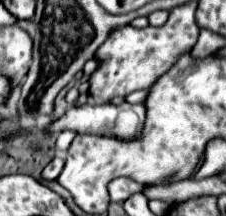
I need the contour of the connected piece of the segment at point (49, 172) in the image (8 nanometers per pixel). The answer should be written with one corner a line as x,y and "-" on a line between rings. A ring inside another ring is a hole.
55,157
55,159
53,159
53,161
43,169
43,177
45,177
45,179
49,179
49,181
57,179
57,177
59,177
59,173
63,171
63,165
65,165
65,161

